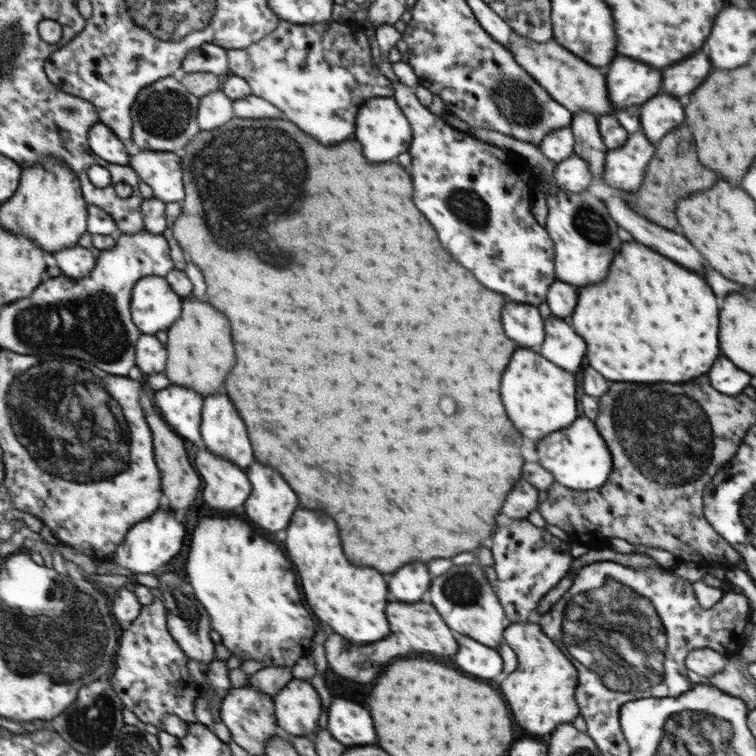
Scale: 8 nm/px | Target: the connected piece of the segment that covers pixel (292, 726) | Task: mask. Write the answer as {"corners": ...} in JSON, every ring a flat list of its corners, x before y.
{"corners":[[304,679,290,681,276,696,277,717,289,736,310,736,322,714,322,700]]}

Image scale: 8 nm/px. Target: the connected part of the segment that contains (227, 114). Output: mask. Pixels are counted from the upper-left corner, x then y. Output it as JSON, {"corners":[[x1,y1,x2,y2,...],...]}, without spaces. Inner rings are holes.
{"corners":[[224,90,211,92,201,99,199,116,200,126,204,130,220,128,220,126,228,124,236,116,234,100]]}

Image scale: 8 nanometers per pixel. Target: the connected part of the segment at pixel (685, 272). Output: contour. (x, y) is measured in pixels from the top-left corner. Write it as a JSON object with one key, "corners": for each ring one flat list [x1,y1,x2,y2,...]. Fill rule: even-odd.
{"corners":[[624,242,622,252,618,252,618,260,614,260,614,268,610,268,610,278,606,278,602,284,586,286,580,292,582,292,582,300,578,300,578,312,574,312,572,326,588,344,588,352,586,352,588,364,594,370,598,370,606,380,612,380,612,382,672,382,672,384,686,382,686,380,692,380,696,376,706,376,710,366,722,356,722,348,720,348,720,340,718,340,722,304,718,304,718,296,714,294,712,286,708,286,704,282,704,278,700,278,698,274,694,274,688,268,660,256,658,252,646,248,640,242,630,242,630,244]]}

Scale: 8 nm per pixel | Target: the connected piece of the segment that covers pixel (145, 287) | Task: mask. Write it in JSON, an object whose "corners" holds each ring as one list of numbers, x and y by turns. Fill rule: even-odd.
{"corners":[[147,276,134,289,133,317,143,333,167,331,181,320,185,301,164,276]]}

